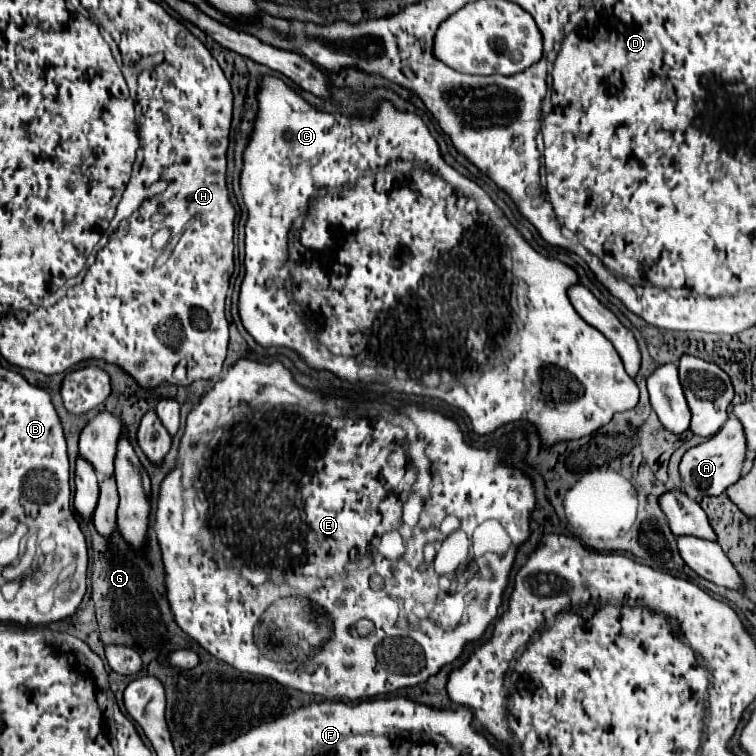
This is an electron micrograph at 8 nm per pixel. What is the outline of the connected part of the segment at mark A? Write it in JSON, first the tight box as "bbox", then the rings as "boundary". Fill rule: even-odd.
{"bbox":[680,417,746,497],"boundary":[[[730,417],[714,437],[684,453],[680,461],[680,475],[682,475],[682,481],[686,483],[686,493],[694,497],[726,493],[726,489],[742,477],[744,461],[746,461],[744,427],[736,417]]]}

